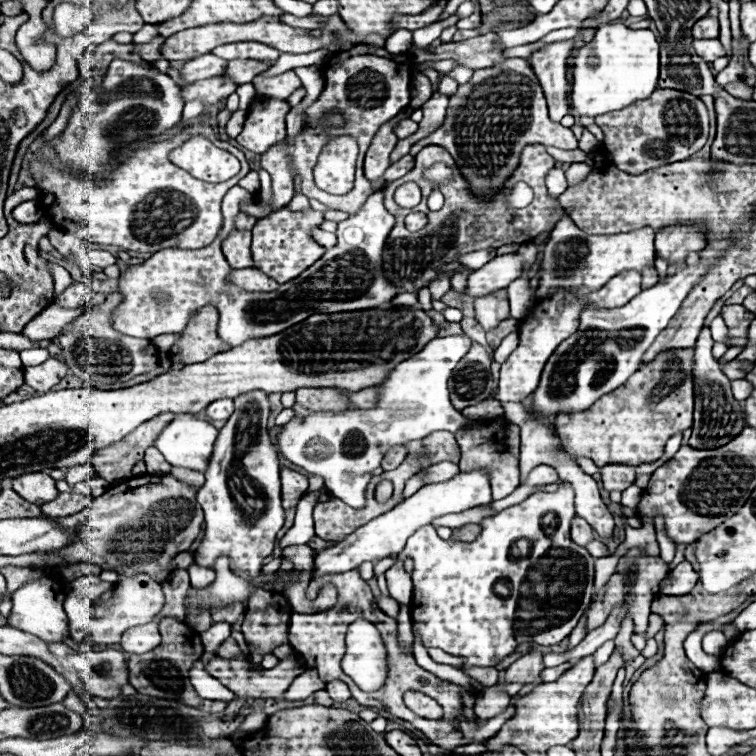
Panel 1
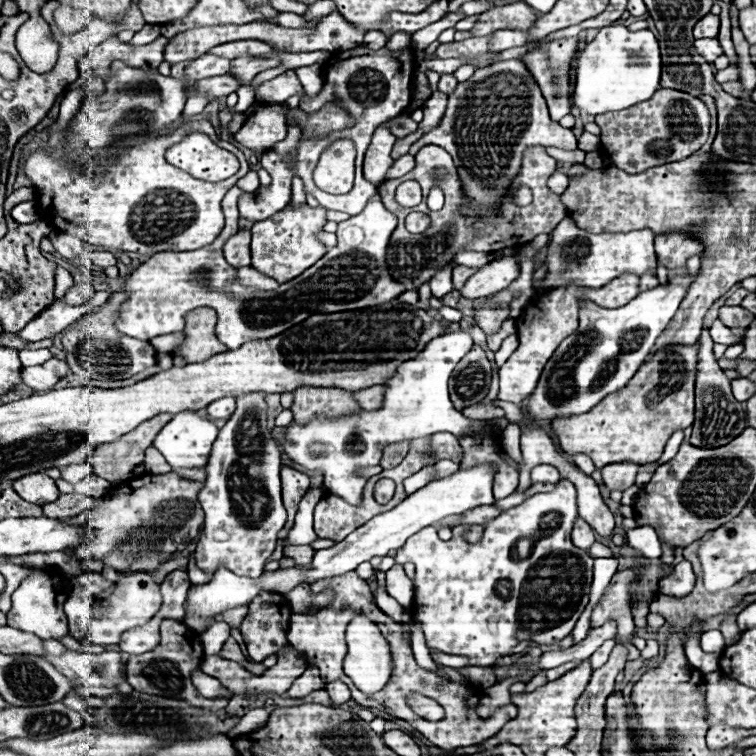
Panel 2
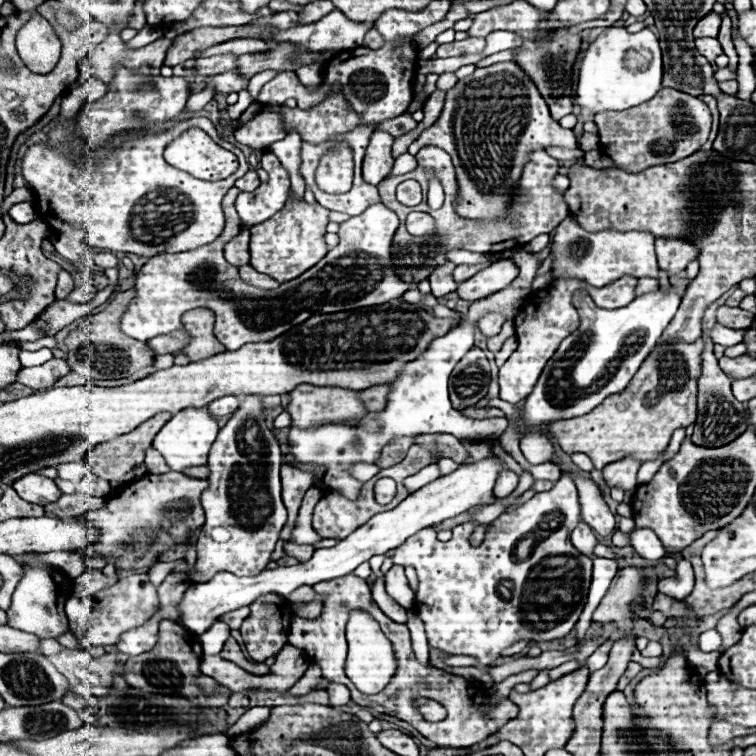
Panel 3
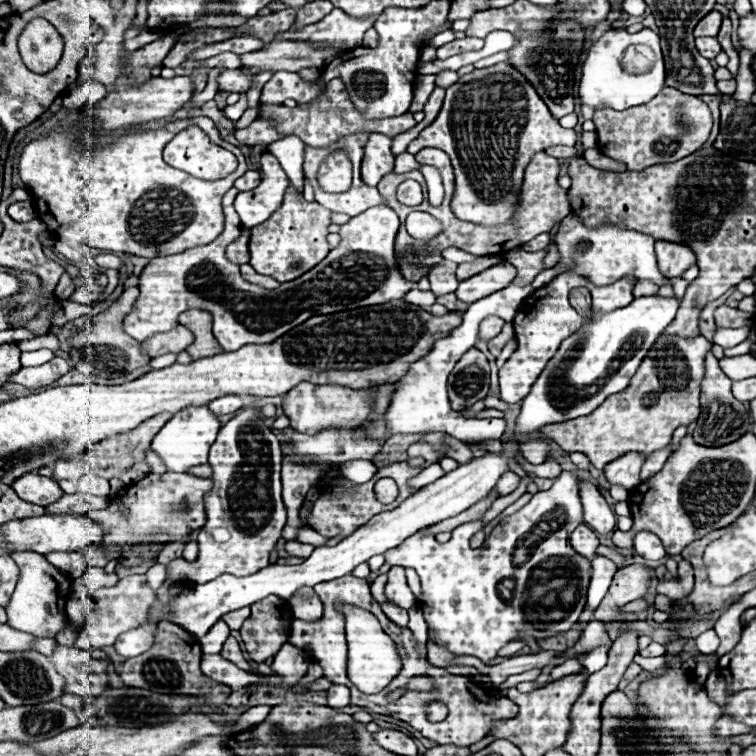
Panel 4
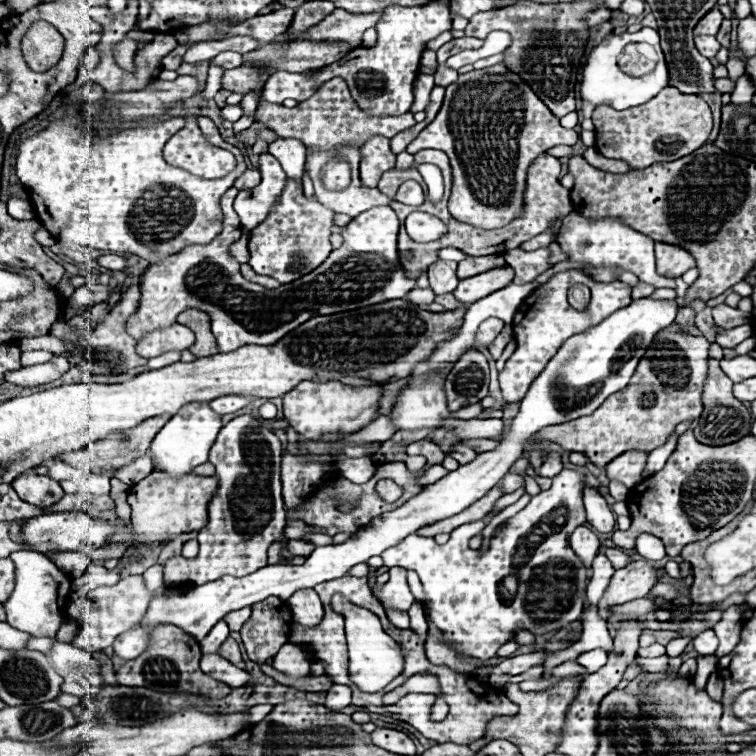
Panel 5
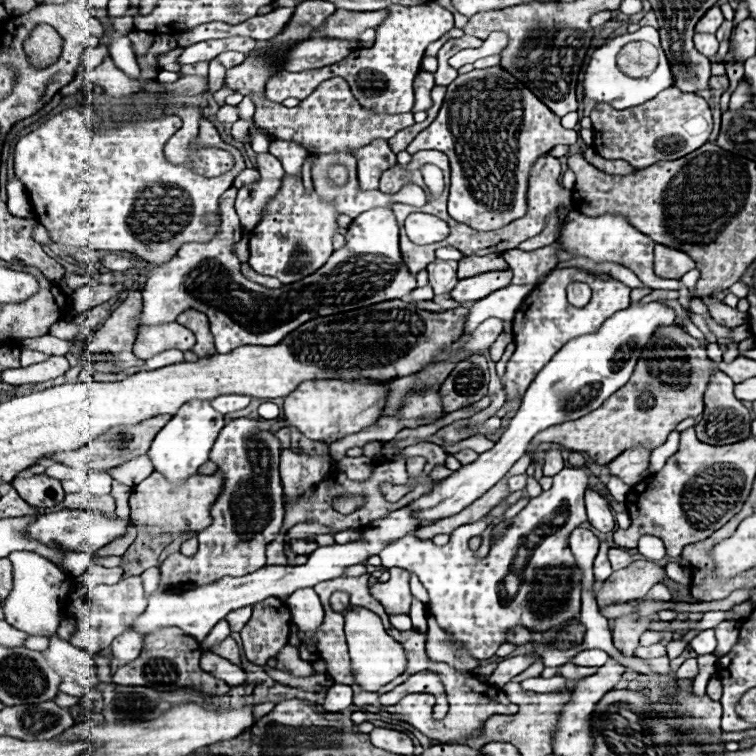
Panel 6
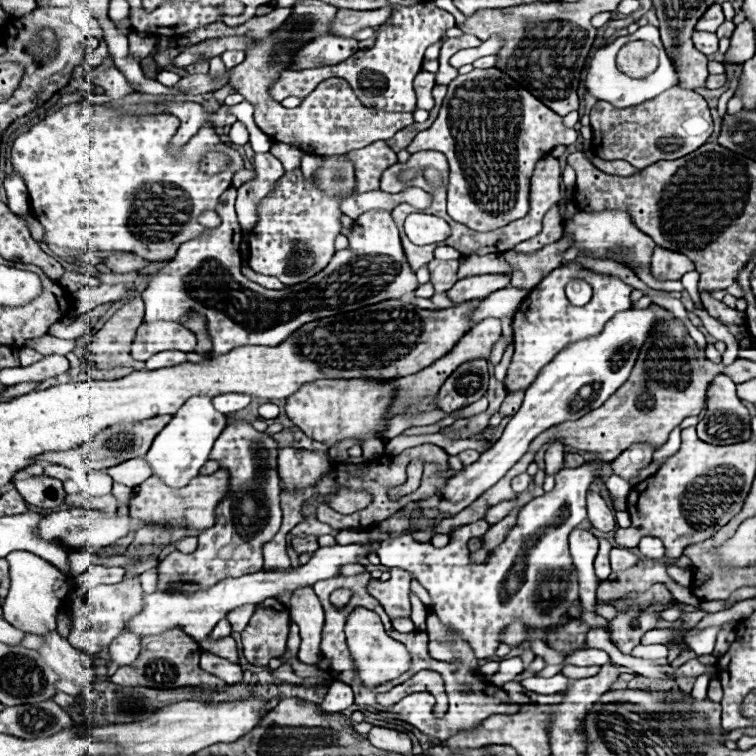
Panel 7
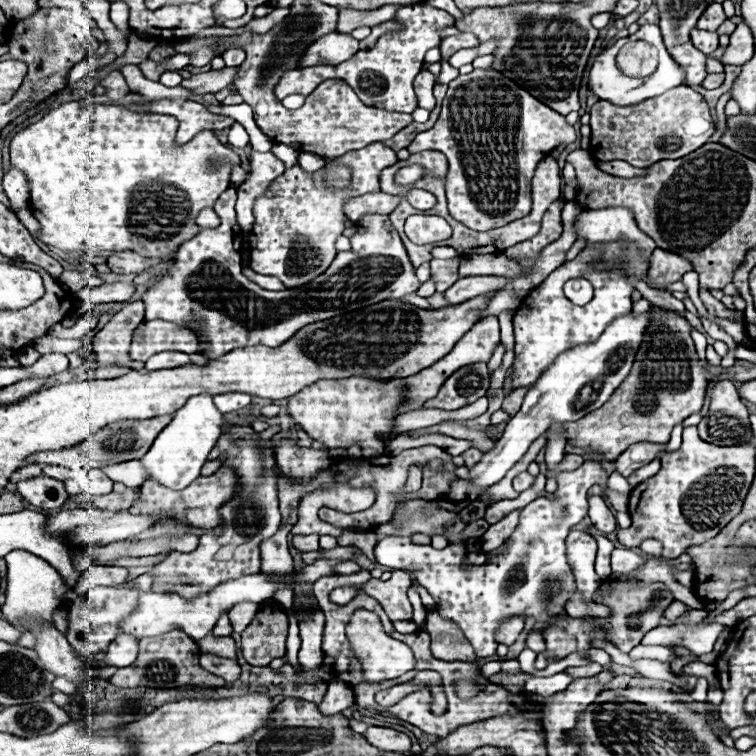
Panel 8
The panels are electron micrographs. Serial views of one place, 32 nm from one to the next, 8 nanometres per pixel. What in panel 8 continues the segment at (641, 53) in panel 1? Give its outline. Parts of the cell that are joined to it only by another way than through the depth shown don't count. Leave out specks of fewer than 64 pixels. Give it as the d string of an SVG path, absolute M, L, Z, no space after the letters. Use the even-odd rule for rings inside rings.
M654 24L640 26L640 30L638 30L636 34L618 40L618 44L625 44L625 49L626 45L634 42L634 40L644 40L644 42L648 42L649 49L655 52L655 55L658 55L658 68L656 68L656 72L650 74L650 76L646 76L646 78L628 78L628 76L622 74L622 72L618 70L618 66L616 66L616 44L612 44L612 46L608 46L606 50L602 50L602 52L594 58L592 68L590 68L590 72L588 72L588 88L590 88L600 100L608 100L608 102L612 102L612 104L616 104L616 106L634 106L634 104L638 104L638 102L644 102L646 98L654 98L654 96L658 96L658 94L662 94L662 92L666 92L666 90L676 88L676 86L682 84L682 80L684 80L682 68L680 68L680 66L670 58L670 54L666 52L658 26L654 26Z

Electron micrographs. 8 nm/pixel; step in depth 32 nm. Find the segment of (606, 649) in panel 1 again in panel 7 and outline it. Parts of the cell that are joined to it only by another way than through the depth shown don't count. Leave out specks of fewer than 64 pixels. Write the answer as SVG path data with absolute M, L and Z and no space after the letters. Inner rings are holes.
M588 648L588 650L580 650L574 652L572 656L566 658L564 664L574 664L574 666L604 666L610 660L610 656L602 650L596 648Z

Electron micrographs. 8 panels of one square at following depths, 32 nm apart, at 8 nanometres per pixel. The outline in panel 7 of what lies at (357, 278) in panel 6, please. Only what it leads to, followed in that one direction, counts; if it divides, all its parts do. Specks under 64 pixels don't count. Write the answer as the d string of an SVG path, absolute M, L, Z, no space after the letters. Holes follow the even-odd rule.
M228 188L220 196L218 206L216 206L216 212L222 218L222 224L218 228L210 230L210 234L200 240L184 242L178 248L178 254L170 262L166 262L164 268L150 274L148 286L142 292L144 324L158 322L158 320L178 322L180 316L184 316L188 312L198 312L198 314L206 316L208 334L212 336L212 342L214 342L214 350L210 352L210 356L220 356L220 354L226 354L238 346L278 346L278 342L284 342L294 330L298 330L300 326L304 326L312 320L358 310L358 308L378 304L384 300L398 300L418 288L416 274L410 270L406 256L402 252L398 228L392 220L392 214L386 210L370 210L370 212L364 212L360 218L356 218L354 226L348 234L348 242L350 242L348 248L338 250L334 254L334 258L328 262L328 266L324 270L320 270L318 274L314 274L314 278L308 278L306 282L300 282L298 286L286 286L282 290L262 288L262 286L250 282L240 272L242 260L238 254L238 242L242 236L242 228L238 224L236 212L234 212L234 200L236 200L236 188Z

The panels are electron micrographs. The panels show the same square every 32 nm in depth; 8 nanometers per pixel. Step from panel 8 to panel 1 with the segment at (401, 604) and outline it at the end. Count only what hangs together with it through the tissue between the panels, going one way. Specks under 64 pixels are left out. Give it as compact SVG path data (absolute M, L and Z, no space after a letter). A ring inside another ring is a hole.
M396 562L390 568L388 586L390 586L392 598L396 598L400 604L410 604L410 600L412 600L412 580L410 580L410 574L404 570L402 562Z

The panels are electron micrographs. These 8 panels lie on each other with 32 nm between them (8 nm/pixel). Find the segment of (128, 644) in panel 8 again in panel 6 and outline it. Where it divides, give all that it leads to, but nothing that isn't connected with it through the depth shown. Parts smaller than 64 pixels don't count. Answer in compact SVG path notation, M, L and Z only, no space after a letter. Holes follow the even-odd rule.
M128 630L124 634L120 634L114 642L112 642L112 656L118 658L122 664L136 660L144 648L144 636L146 634L138 634L136 630Z

